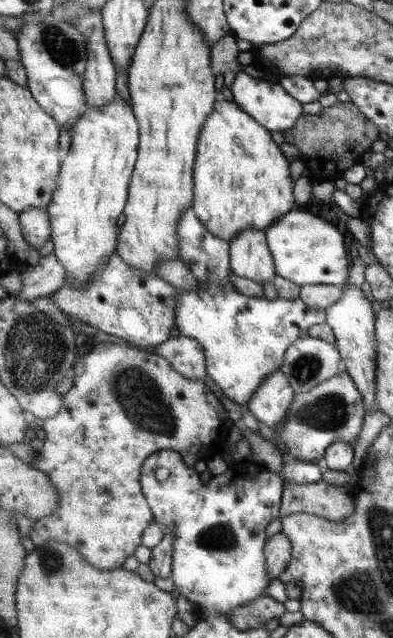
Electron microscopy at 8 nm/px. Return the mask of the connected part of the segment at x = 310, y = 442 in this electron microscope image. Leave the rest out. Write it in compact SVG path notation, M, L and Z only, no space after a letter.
M341 369L335 376L324 380L308 392L296 394L288 412L278 426L274 426L273 436L277 440L276 449L285 460L322 462L324 450L335 441L343 441L354 446L365 414L365 404L356 383Z

